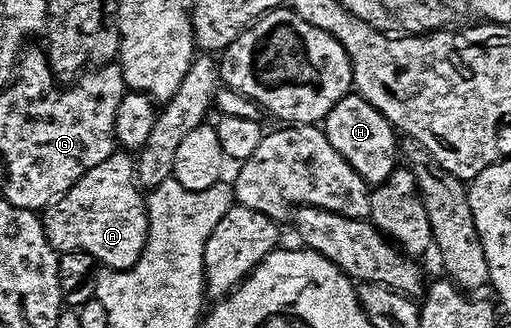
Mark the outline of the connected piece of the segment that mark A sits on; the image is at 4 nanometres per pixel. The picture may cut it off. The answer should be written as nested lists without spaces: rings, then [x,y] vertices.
[[[114,151],[98,167],[90,167],[68,190],[43,210],[44,237],[57,254],[86,251],[104,269],[128,269],[139,259],[148,235],[148,207],[145,194],[136,183],[134,161],[127,152]]]

